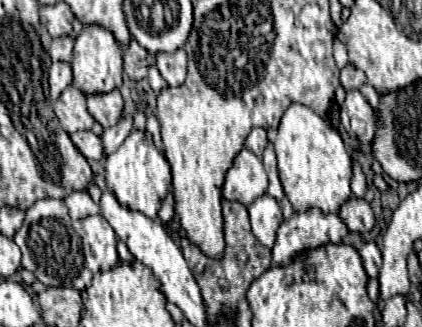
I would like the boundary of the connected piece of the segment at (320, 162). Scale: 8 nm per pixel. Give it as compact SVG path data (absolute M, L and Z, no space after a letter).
M291 103L279 123L275 153L279 177L287 199L297 213L317 207L327 213L337 213L339 207L351 197L351 155L347 153L337 129L301 103Z

